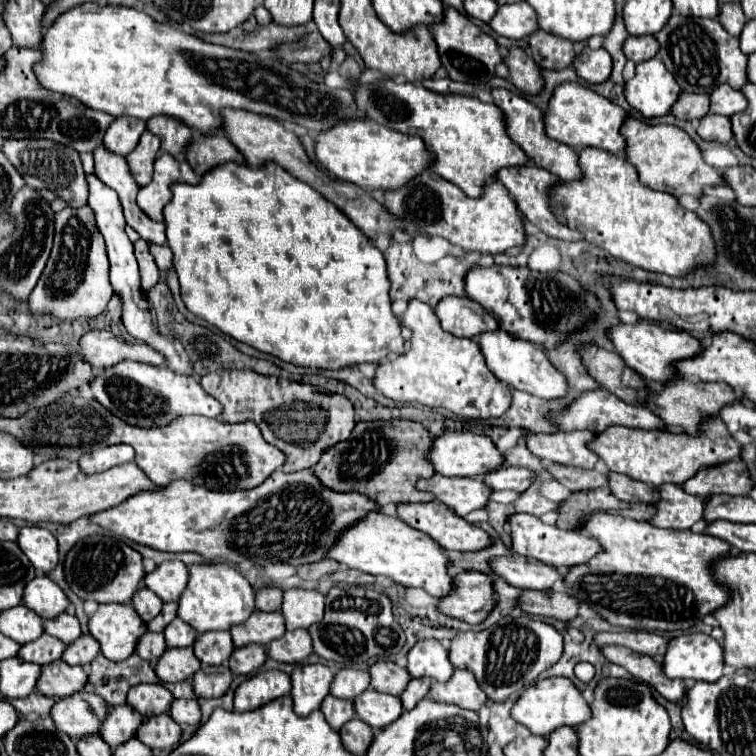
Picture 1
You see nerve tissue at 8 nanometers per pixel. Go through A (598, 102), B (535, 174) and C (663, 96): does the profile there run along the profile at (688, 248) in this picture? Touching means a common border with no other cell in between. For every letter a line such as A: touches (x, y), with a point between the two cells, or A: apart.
A: touches (601, 149)
B: touches (556, 217)
C: apart

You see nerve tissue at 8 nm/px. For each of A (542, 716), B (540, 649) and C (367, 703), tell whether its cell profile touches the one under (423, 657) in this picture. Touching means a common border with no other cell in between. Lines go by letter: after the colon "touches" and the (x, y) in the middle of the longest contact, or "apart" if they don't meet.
A: apart
B: touches (449, 658)
C: apart

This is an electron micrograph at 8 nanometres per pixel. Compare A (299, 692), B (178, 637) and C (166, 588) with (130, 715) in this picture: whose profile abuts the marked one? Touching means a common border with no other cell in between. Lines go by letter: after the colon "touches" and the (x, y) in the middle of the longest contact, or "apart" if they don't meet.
A: apart
B: apart
C: apart

